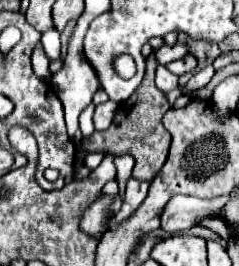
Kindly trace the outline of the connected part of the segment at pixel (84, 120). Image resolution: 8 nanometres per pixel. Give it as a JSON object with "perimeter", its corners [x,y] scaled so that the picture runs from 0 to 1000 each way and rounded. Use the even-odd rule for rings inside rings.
{"perimeter":[[[372,391],[347,421],[339,421],[339,496],[347,496],[347,519],[364,519],[397,481],[389,481],[389,414],[397,414],[397,391]]]}

